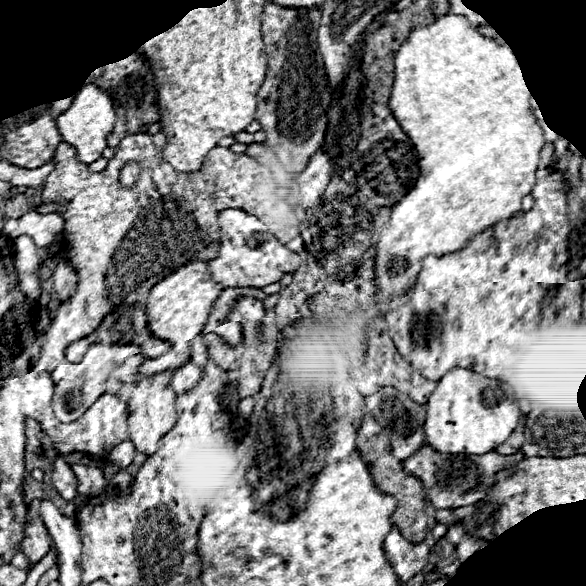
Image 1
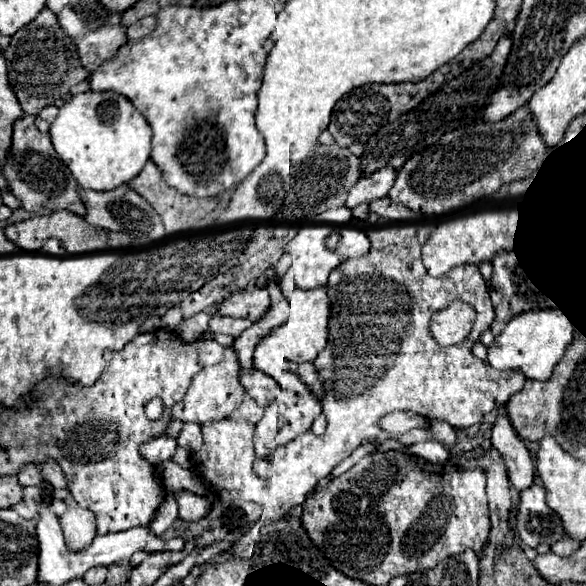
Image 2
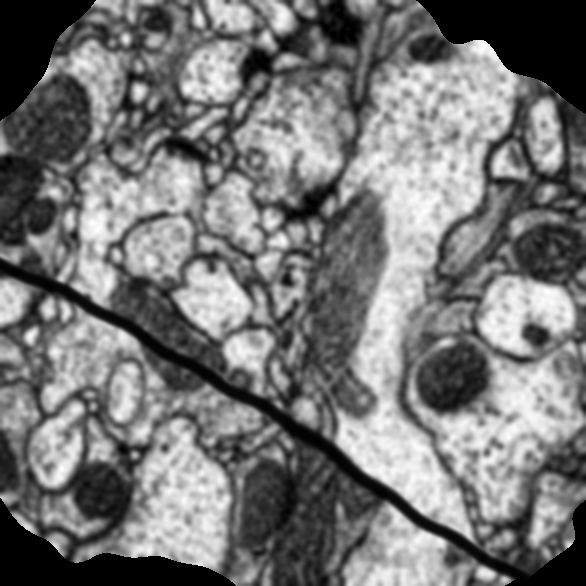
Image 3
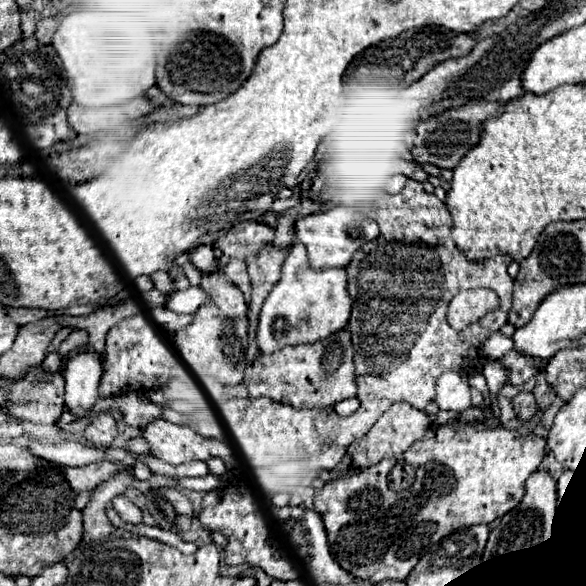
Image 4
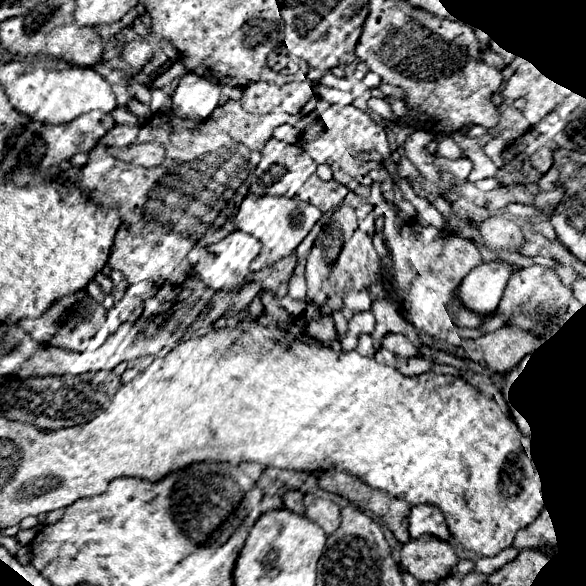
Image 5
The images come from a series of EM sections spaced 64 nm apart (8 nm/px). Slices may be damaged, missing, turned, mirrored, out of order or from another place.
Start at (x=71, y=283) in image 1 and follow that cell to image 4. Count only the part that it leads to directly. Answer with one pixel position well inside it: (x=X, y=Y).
(x=453, y=391)

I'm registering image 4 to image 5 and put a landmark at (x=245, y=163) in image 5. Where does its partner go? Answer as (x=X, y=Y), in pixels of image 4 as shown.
(x=372, y=347)

